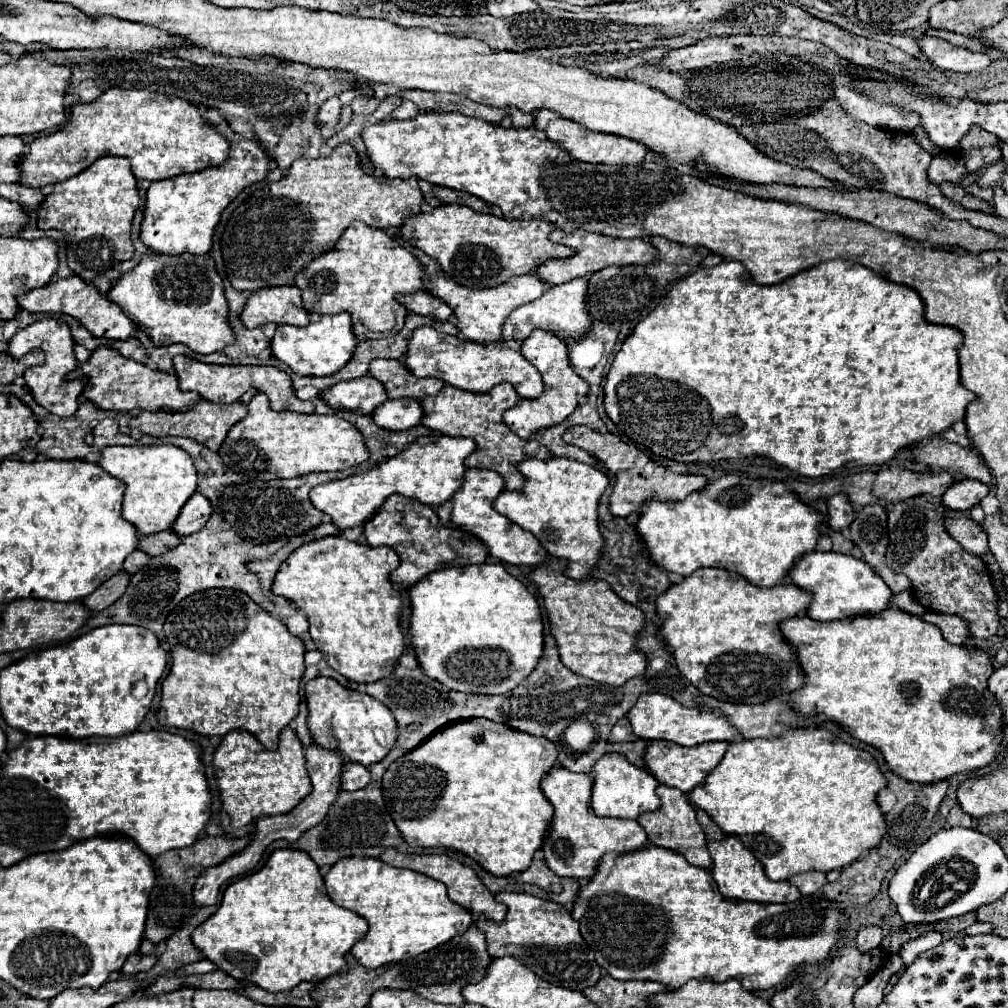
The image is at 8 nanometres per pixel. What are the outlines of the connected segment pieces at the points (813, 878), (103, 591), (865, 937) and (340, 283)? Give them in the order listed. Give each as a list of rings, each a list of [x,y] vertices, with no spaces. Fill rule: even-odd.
[[[809,871],[809,873],[793,875],[793,877],[789,879],[789,883],[795,885],[795,887],[801,891],[801,895],[813,895],[813,893],[817,893],[817,891],[827,883],[827,879],[825,879],[825,873]]]
[[[125,571],[115,573],[115,575],[113,575],[111,579],[107,579],[101,587],[97,587],[95,593],[91,593],[87,599],[83,599],[83,603],[85,603],[93,613],[107,609],[111,603],[115,603],[115,601],[125,593],[125,589],[127,589],[127,585],[129,585],[129,579],[131,579],[131,575],[125,573]]]
[[[861,927],[857,935],[857,947],[859,951],[873,951],[879,947],[881,939],[883,939],[881,927]]]
[[[359,221],[347,227],[331,251],[311,261],[311,265],[295,277],[295,285],[303,291],[303,307],[309,313],[337,315],[347,311],[351,313],[357,339],[367,341],[383,339],[403,329],[407,309],[395,299],[395,295],[419,291],[423,275],[425,267],[409,249],[401,247],[397,239],[383,229],[373,229]]]

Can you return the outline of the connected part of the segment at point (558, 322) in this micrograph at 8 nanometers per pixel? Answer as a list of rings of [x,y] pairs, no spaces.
[[[579,277],[573,281],[567,281],[563,285],[551,287],[547,293],[541,295],[541,299],[535,299],[535,303],[527,303],[523,307],[517,307],[507,323],[503,325],[503,339],[517,339],[525,341],[533,329],[547,329],[555,333],[561,339],[581,339],[589,333],[593,319],[587,311],[587,289],[589,289],[589,277]]]

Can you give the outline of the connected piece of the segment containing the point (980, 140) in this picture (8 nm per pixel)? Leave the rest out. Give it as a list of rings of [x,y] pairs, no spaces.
[[[971,129],[971,133],[967,133],[967,137],[963,139],[961,143],[961,149],[967,151],[967,149],[981,149],[981,147],[999,147],[999,139],[983,129]]]

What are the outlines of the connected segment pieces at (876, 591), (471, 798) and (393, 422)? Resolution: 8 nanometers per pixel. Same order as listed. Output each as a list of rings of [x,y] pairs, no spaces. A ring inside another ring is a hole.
[[[813,551],[811,555],[803,555],[803,559],[795,563],[795,569],[791,569],[791,581],[813,593],[813,601],[807,609],[807,615],[817,621],[879,613],[889,607],[889,601],[893,597],[893,591],[887,587],[881,575],[877,575],[863,559],[855,559],[851,555],[835,551]]]
[[[489,719],[459,721],[459,723],[453,723],[449,727],[443,727],[443,731],[437,731],[435,735],[431,735],[431,739],[425,739],[419,747],[415,747],[413,751],[409,751],[407,755],[399,757],[397,761],[393,761],[389,765],[387,773],[383,775],[383,799],[385,799],[385,805],[387,805],[395,825],[399,827],[399,831],[403,835],[403,839],[407,839],[407,843],[411,847],[423,847],[423,849],[427,849],[427,847],[445,847],[445,849],[455,849],[455,851],[461,851],[461,853],[469,855],[471,859],[475,859],[491,875],[507,877],[507,875],[511,875],[515,871],[525,871],[529,867],[535,851],[539,851],[543,847],[545,833],[547,833],[547,829],[551,825],[551,819],[553,819],[553,805],[547,801],[547,797],[541,791],[541,779],[555,763],[557,763],[557,747],[549,739],[533,737],[533,735],[527,735],[523,731],[511,729],[507,725],[489,721]]]
[[[389,399],[373,413],[373,421],[383,429],[403,431],[419,425],[423,419],[423,407],[419,399]]]

